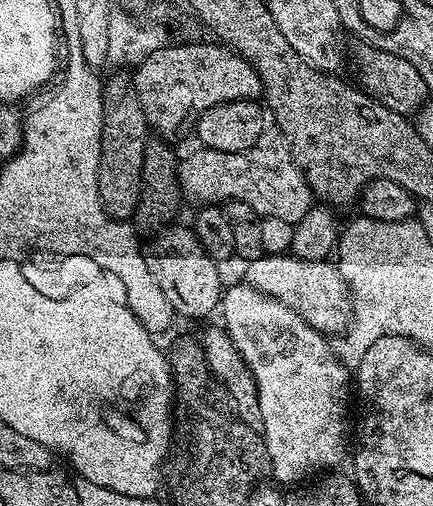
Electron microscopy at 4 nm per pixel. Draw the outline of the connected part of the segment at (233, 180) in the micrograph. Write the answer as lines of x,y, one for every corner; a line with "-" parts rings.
277,128
264,129
263,135
248,150
241,152
217,152
206,148
196,149
196,154
191,154
187,159
178,163
179,187
182,197
187,202
195,204
226,204
229,202
244,202
249,204
264,219
276,218
279,222
293,224
305,216
313,205
313,195
305,176
299,171
299,165
293,160
289,148
283,139
283,133

